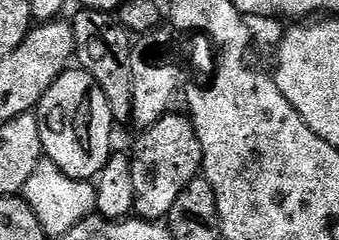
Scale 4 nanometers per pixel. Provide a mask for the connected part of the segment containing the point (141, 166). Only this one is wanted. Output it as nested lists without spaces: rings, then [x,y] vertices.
[[[168,111],[164,117],[157,119],[157,123],[142,130],[135,150],[129,153],[133,171],[134,216],[140,221],[166,222],[181,191],[185,191],[192,179],[203,171],[203,152],[195,125],[190,116],[183,114],[182,117],[175,112]]]

